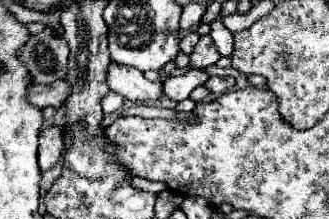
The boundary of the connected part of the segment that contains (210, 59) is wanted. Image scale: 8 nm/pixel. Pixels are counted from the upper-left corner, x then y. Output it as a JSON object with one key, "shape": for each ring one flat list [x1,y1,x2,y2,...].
{"shape":[[203,35,203,37,199,37,199,41,197,41,197,45,195,45,195,49,193,49,193,53,189,57,191,57,191,67,205,69,209,65,215,65,221,55,217,53,211,37]]}

